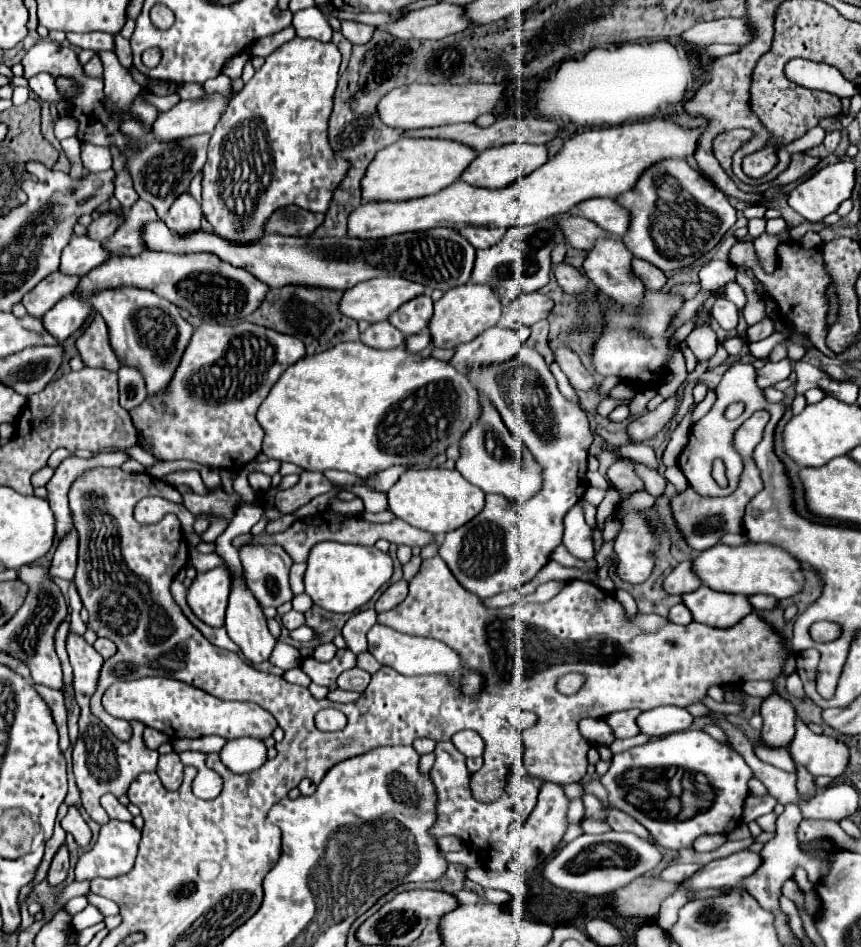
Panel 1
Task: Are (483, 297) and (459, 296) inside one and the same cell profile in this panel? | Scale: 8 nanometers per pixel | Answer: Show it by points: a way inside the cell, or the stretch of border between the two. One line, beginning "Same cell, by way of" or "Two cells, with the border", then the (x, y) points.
Same cell, by way of (470, 294)

